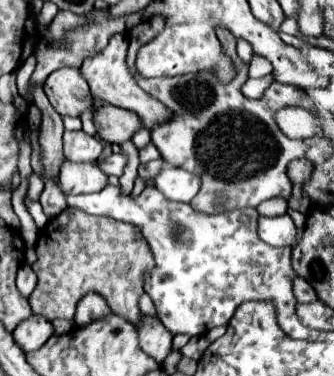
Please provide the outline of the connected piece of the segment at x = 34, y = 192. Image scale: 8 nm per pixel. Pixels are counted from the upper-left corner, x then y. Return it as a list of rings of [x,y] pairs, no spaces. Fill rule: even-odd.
[[[30,174],[30,178],[28,178],[28,196],[32,198],[32,200],[38,200],[40,198],[40,194],[42,194],[42,190],[44,190],[44,182],[42,182],[42,178],[38,176],[38,174]]]

